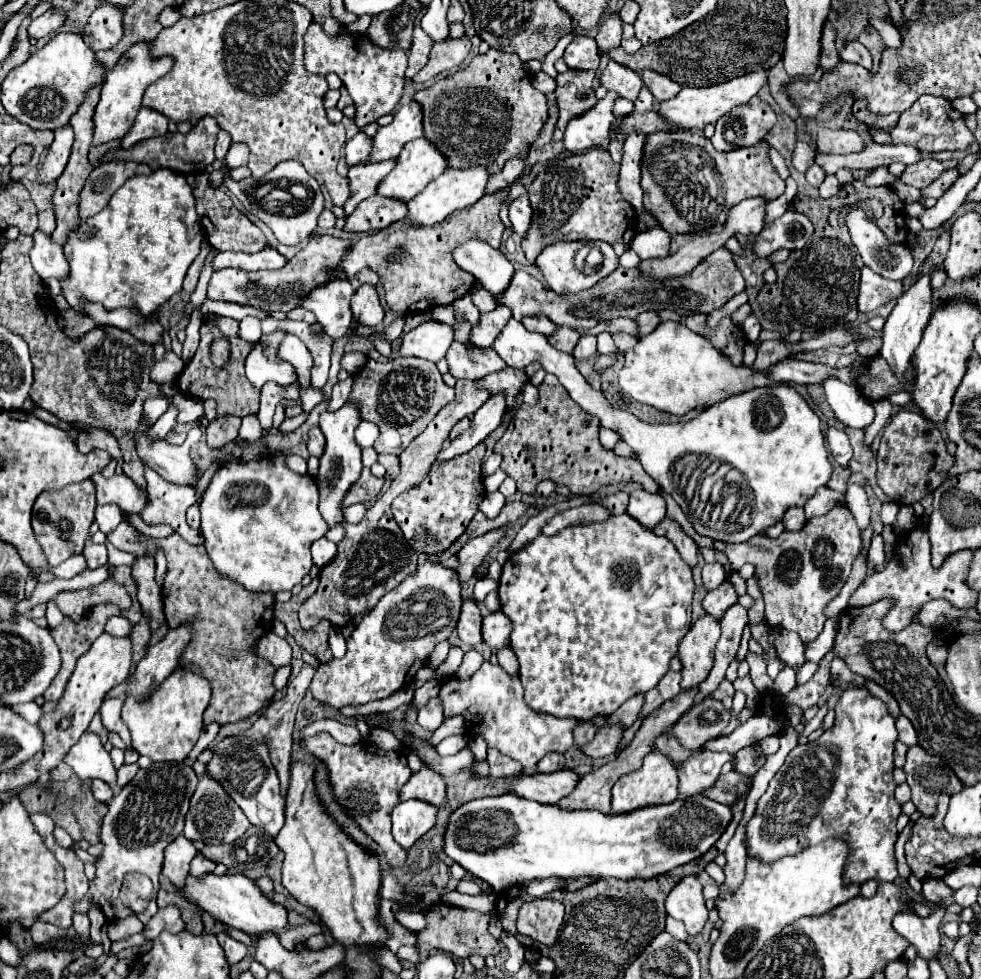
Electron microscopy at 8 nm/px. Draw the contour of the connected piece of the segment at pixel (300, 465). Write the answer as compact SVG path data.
M287 454L287 456L285 456L285 464L287 464L289 470L293 470L293 472L297 472L297 474L305 474L305 472L307 472L307 462L305 462L305 458L301 458L301 456Z

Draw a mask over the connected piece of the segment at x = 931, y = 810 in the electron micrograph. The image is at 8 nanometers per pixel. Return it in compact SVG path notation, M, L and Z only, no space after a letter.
M921 746L909 748L903 770L907 774L907 784L911 786L911 802L921 816L935 816L937 798L941 794L955 794L963 788L955 772L937 756L923 752Z

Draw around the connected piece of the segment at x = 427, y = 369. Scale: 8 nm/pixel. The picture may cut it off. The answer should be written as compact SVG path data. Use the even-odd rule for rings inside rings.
M395 358L391 362L375 362L367 360L365 368L353 380L351 394L347 402L357 404L361 412L361 420L373 422L379 426L379 438L375 440L373 448L379 454L395 454L403 452L407 444L417 438L431 418L453 400L453 388L445 386L441 374L435 364L429 360L415 360L415 358Z

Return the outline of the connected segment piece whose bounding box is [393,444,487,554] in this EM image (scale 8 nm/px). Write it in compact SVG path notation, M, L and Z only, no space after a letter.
M479 444L469 454L449 460L445 468L431 468L427 480L423 480L419 488L411 488L411 492L403 492L403 496L397 496L393 500L393 516L403 530L405 540L417 552L439 554L447 550L465 532L485 492L479 468L485 450L487 446Z

